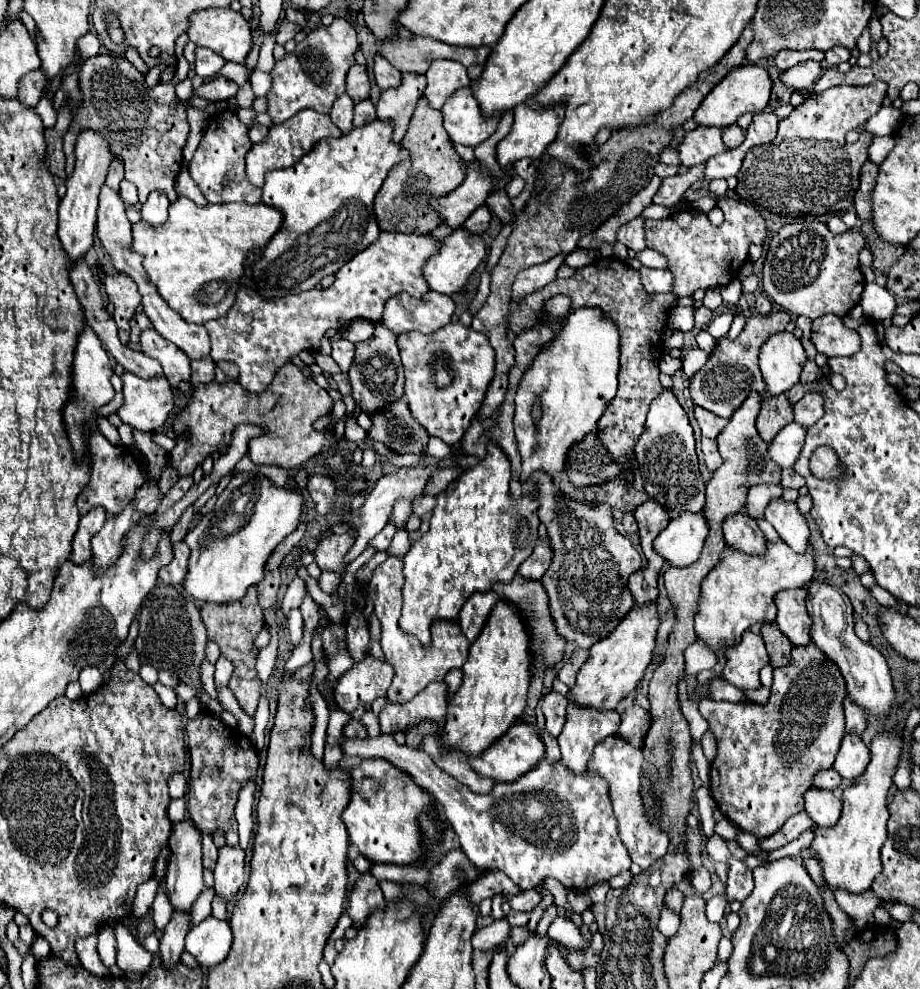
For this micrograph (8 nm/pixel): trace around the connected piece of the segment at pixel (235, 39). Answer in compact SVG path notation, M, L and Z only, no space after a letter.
M231 8L193 12L187 36L195 46L211 48L237 64L243 64L251 50L251 24Z

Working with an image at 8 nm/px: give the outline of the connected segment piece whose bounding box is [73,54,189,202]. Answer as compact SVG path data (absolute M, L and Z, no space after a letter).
M113 54L93 56L79 72L83 104L77 108L73 124L77 128L93 128L109 140L113 156L119 156L125 164L125 178L139 190L139 202L145 202L153 190L165 192L171 202L177 198L175 176L183 162L189 124L185 106L175 96L175 84L177 80L171 80L149 88L141 72L125 58Z

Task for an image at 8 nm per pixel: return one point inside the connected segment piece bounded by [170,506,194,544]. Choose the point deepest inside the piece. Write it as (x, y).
(180, 530)

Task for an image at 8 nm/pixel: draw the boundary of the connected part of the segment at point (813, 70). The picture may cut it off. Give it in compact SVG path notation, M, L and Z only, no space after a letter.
M807 60L807 62L801 62L797 66L791 66L787 70L783 70L779 74L779 80L793 92L803 92L807 90L817 78L821 76L821 66L819 62L813 62L813 60Z

